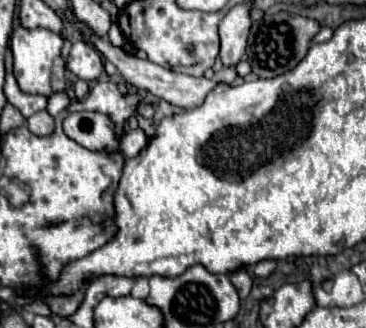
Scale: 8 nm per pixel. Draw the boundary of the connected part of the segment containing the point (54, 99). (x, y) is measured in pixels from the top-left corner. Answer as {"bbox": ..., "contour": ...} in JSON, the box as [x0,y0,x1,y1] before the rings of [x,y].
{"bbox":[47,91,71,117],"contour":[[[65,91],[55,93],[55,95],[51,95],[51,97],[49,97],[47,111],[55,117],[55,115],[57,115],[57,113],[61,113],[63,109],[67,109],[67,107],[69,107],[69,103],[71,103],[71,99],[67,97],[67,93],[65,93]]]}

